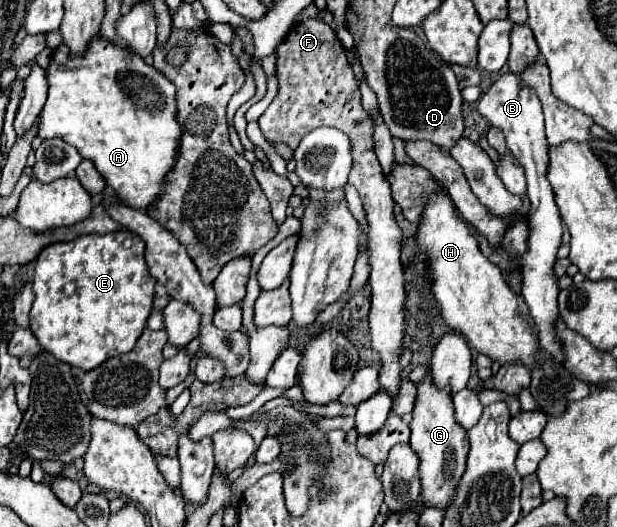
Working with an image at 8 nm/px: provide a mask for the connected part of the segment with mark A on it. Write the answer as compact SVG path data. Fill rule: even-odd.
M96 35L88 49L82 55L70 55L66 45L58 45L52 51L50 65L46 69L48 79L48 99L40 111L38 135L42 139L60 137L70 145L80 149L84 159L90 159L100 175L108 181L108 187L114 189L116 197L128 207L144 209L156 193L160 193L160 185L164 185L164 175L176 163L176 149L180 137L180 125L176 121L176 87L168 83L168 79L146 65L144 59L130 49L118 47L100 35Z

